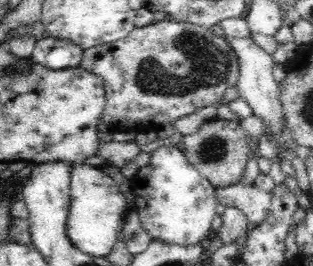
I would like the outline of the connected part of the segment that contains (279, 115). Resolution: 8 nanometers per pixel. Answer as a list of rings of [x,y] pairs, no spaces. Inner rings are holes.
[[[230,38],[228,43],[230,43],[230,47],[234,49],[234,54],[238,57],[239,78],[237,88],[239,97],[248,102],[254,116],[262,119],[266,136],[280,139],[276,156],[281,162],[285,162],[290,148],[281,140],[281,134],[282,126],[287,124],[287,119],[285,118],[286,111],[284,111],[281,103],[281,88],[276,83],[274,72],[272,71],[272,66],[274,66],[272,55],[265,52],[251,38]]]

